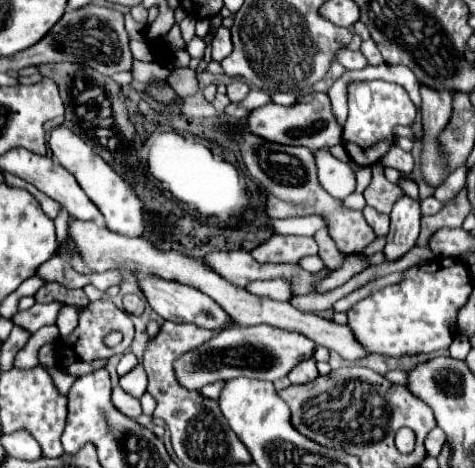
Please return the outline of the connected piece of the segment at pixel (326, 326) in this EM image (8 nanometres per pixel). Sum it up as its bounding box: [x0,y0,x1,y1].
[67,217,367,359]

